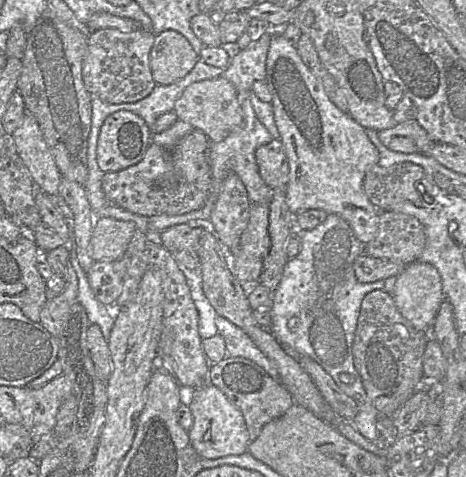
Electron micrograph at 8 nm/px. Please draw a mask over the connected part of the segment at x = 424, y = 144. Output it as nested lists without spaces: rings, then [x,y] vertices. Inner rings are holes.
[[[416,121],[399,123],[396,126],[378,131],[380,141],[390,150],[405,154],[423,153],[434,142]]]

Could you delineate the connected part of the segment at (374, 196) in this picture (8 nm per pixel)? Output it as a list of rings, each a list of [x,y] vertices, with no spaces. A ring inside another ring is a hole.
[[[411,162],[390,167],[375,164],[365,173],[363,189],[371,203],[380,211],[390,211],[392,204],[404,201],[411,201],[417,207],[426,207],[428,204],[420,199],[419,193],[425,193],[420,184],[423,177],[423,168]]]

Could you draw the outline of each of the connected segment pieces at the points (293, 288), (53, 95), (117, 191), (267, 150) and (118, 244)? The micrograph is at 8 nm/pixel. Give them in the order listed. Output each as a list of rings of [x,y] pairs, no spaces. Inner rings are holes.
[[[328,214],[326,220],[312,230],[298,229],[301,250],[285,264],[282,278],[272,293],[270,332],[284,348],[292,349],[315,360],[334,380],[335,384],[357,404],[358,412],[350,421],[335,428],[359,447],[385,456],[387,446],[375,440],[379,436],[379,413],[366,395],[361,377],[354,365],[352,346],[366,294],[383,290],[392,295],[397,276],[372,283],[361,283],[353,269],[355,259],[363,254],[363,244],[356,238],[348,222],[338,214]],[[340,374],[352,376],[352,384],[343,383]]]
[[[47,8],[36,20],[33,29],[26,34],[26,43],[24,48],[24,55],[22,58],[22,69],[17,83],[17,91],[19,91],[19,93],[23,97],[26,113],[29,113],[36,119],[39,129],[42,133],[43,139],[46,142],[53,156],[53,159],[61,175],[61,178],[77,182],[80,185],[84,185],[88,175],[87,146],[88,146],[88,137],[91,129],[91,115],[92,115],[92,97],[86,90],[82,78],[82,66],[84,58],[87,54],[87,47],[88,47],[87,35],[83,34],[78,29],[71,27],[65,22],[61,21],[49,8]]]
[[[197,129],[181,138],[171,152],[150,143],[144,157],[137,164],[104,173],[104,195],[113,205],[145,217],[161,214],[182,215],[195,211],[203,207],[210,197],[210,144],[209,138]]]
[[[273,139],[258,147],[255,151],[255,159],[261,178],[271,190],[286,188],[289,164],[281,140]]]
[[[110,217],[95,218],[90,255],[95,261],[113,261],[125,252],[137,230],[134,222]]]

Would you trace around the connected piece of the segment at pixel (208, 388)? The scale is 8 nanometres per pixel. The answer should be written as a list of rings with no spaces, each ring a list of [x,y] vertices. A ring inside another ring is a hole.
[[[212,384],[194,388],[189,409],[193,416],[193,424],[187,433],[200,457],[216,459],[228,455],[241,455],[248,451],[249,434],[244,416],[219,388]]]

